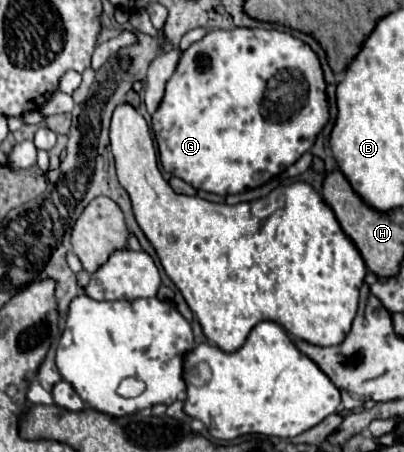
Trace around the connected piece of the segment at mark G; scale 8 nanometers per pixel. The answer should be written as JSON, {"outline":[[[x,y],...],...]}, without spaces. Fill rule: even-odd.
{"outline":[[[249,27],[229,31],[213,29],[181,53],[177,69],[165,85],[161,105],[151,119],[159,159],[165,171],[207,193],[223,197],[241,193],[265,185],[313,147],[315,137],[329,119],[323,71],[311,47],[289,33]],[[201,53],[211,59],[211,67],[203,71],[197,67],[197,57]]]}

